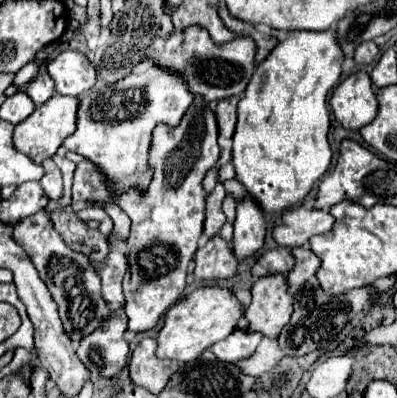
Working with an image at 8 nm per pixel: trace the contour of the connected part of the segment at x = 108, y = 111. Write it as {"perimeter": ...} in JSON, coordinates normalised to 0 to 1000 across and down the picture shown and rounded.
{"perimeter":[[[388,163],[363,183],[327,183],[307,204],[207,244],[191,334],[176,339],[161,364],[171,379],[191,379],[242,410],[282,450],[287,495],[332,470],[363,480],[383,445],[373,425],[373,374],[388,314],[398,304],[448,314],[484,254],[489,234],[463,214],[463,193],[433,183],[433,173]]]}

